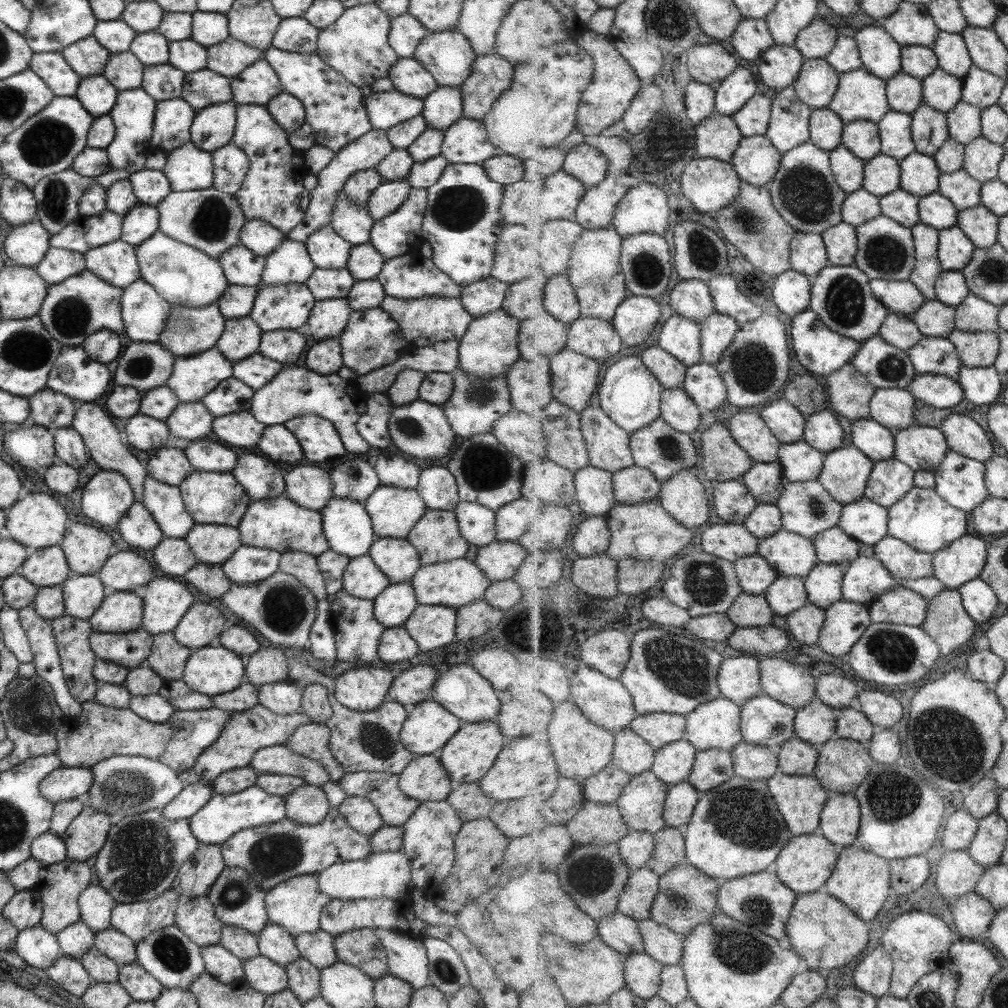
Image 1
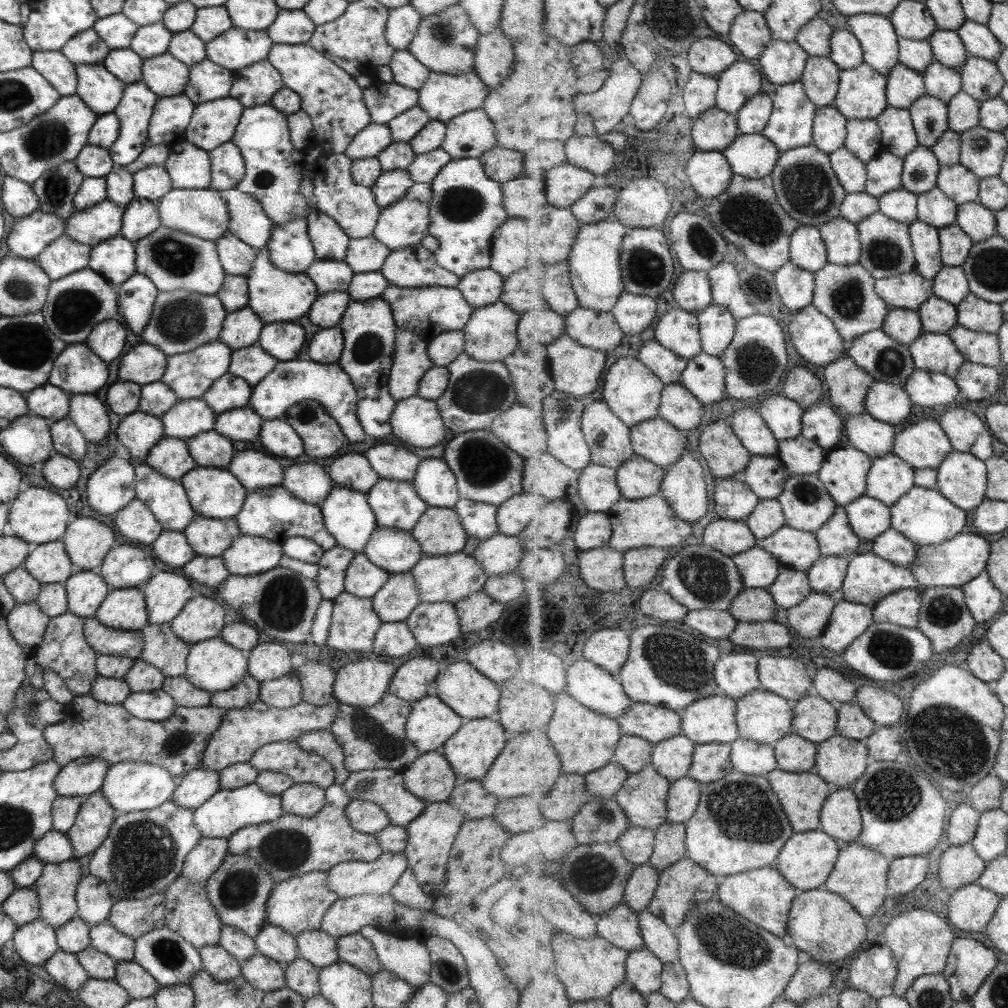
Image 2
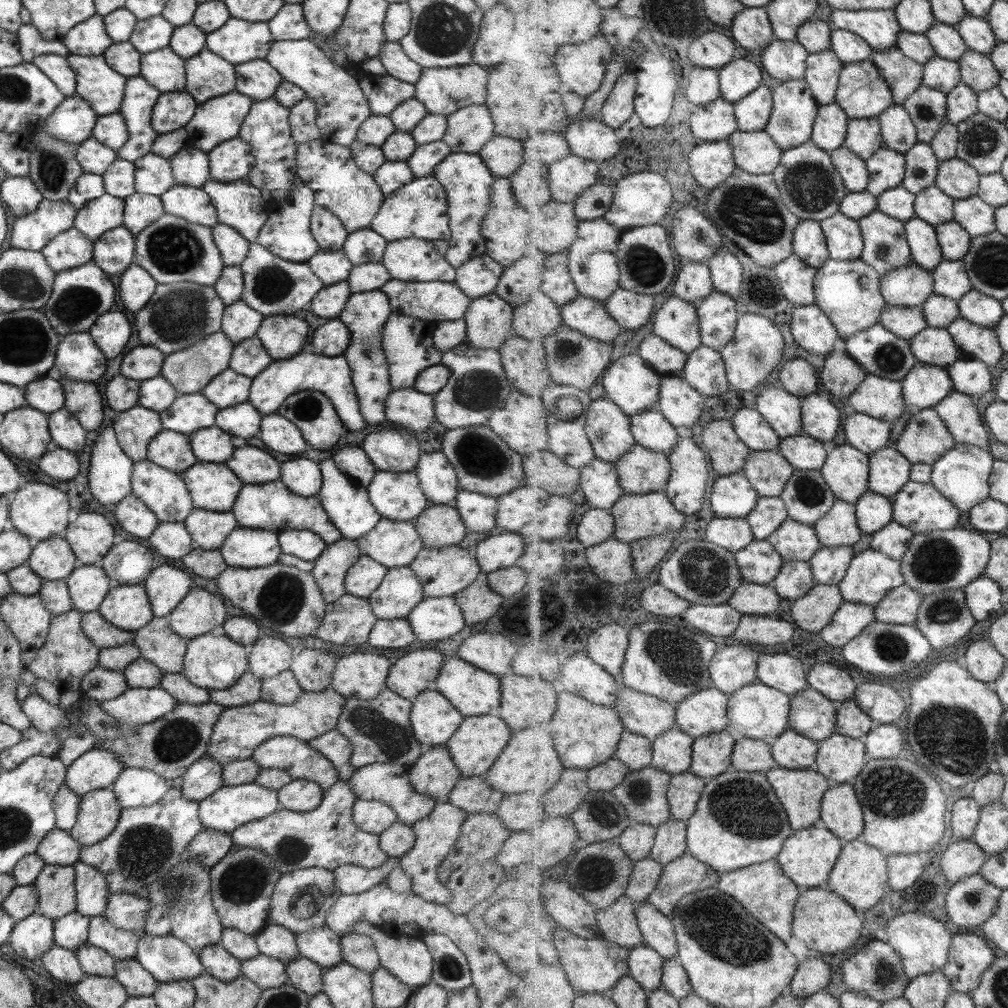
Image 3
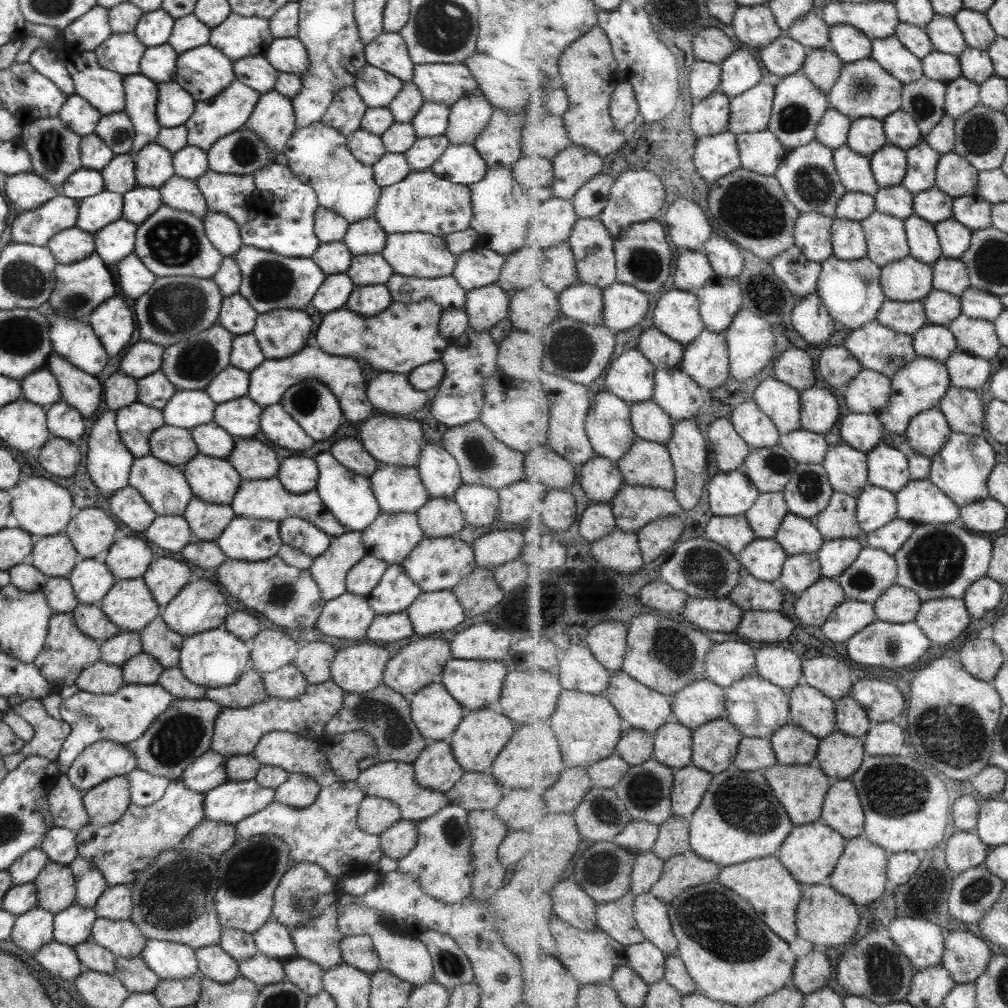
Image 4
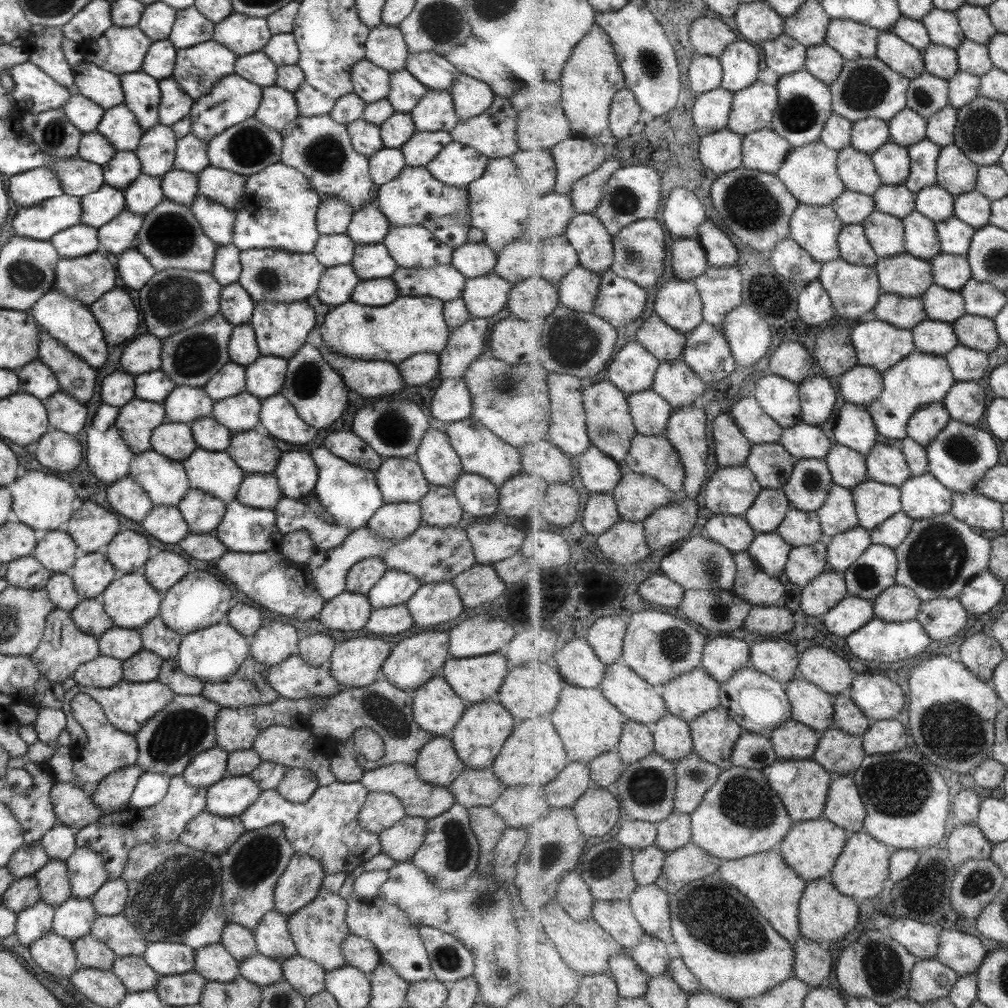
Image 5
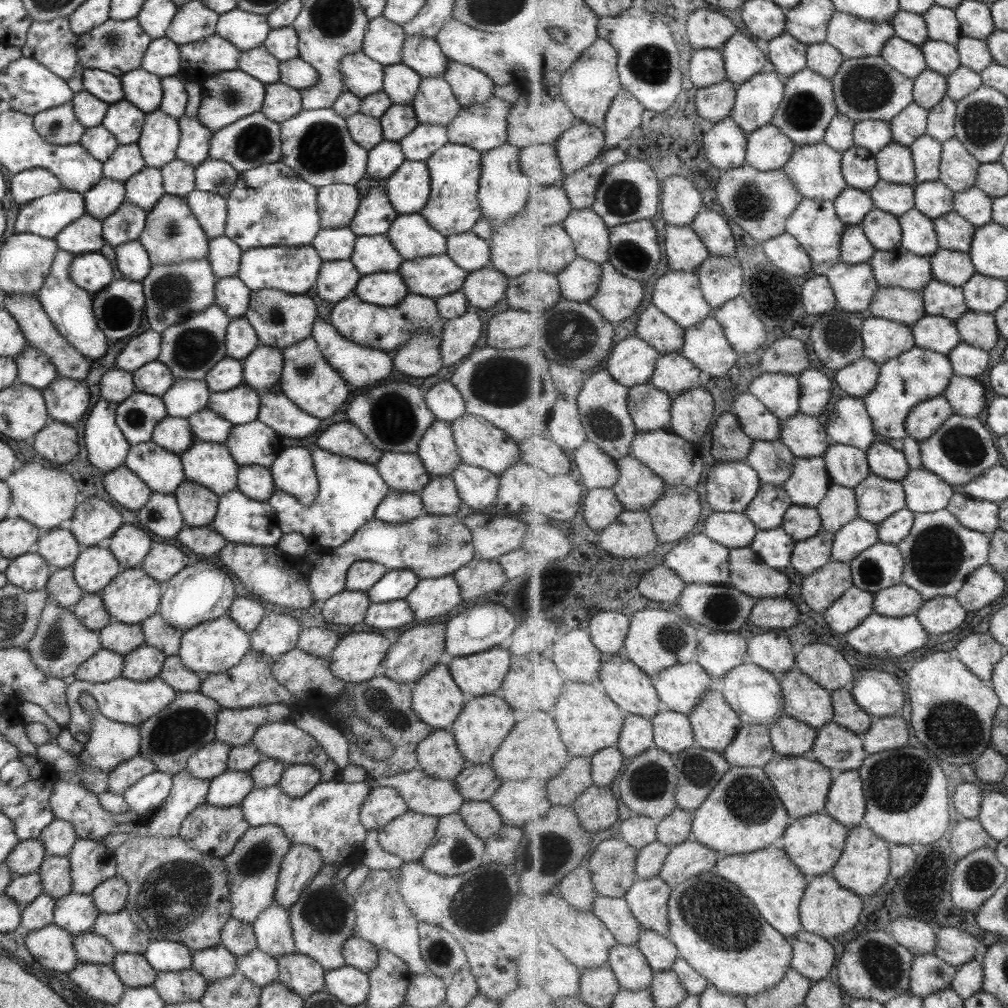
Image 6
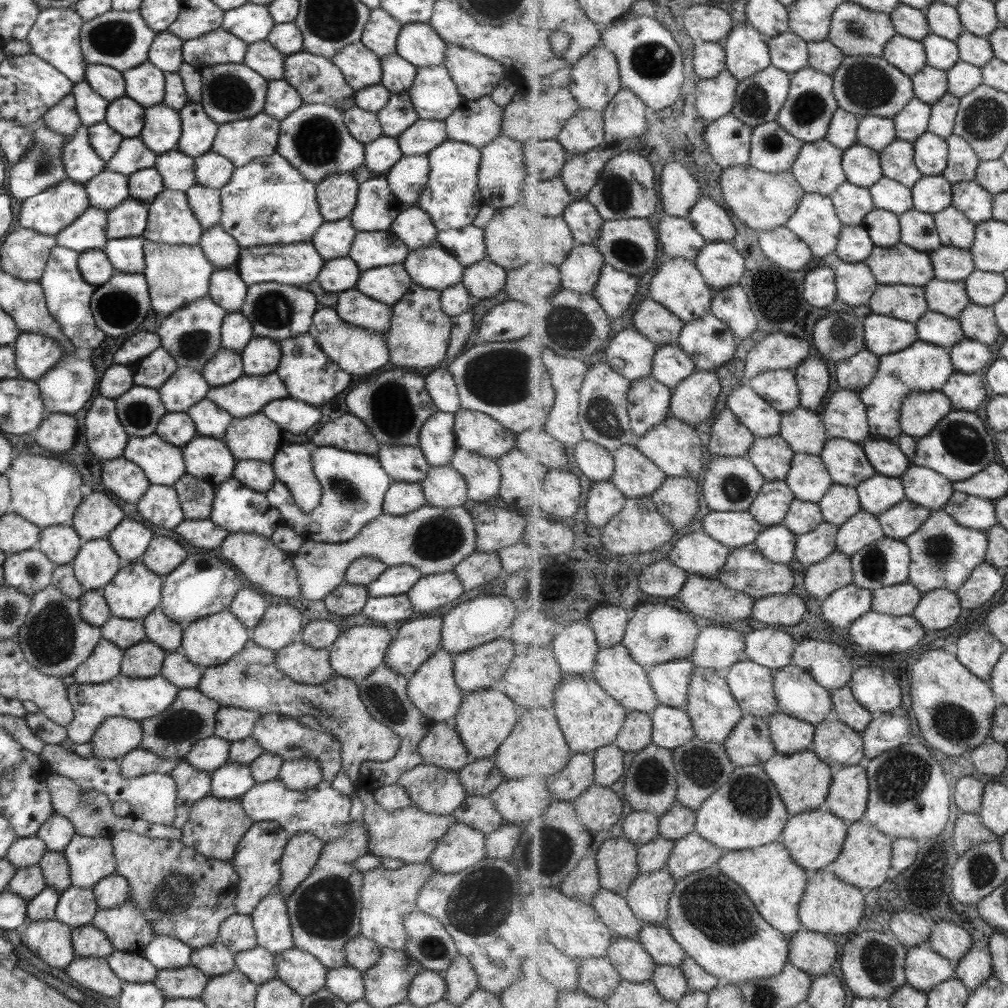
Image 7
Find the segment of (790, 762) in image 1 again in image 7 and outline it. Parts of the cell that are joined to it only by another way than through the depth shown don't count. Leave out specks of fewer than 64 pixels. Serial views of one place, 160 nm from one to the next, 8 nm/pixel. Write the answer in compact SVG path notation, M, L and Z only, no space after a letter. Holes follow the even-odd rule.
M780 710L767 719L777 753L793 754L810 750L816 736L816 725L785 714Z

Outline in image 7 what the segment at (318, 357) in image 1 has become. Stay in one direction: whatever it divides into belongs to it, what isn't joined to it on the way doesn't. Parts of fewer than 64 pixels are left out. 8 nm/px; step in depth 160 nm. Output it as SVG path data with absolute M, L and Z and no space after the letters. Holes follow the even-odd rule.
M357 289L345 290L337 294L335 312L345 324L369 333L379 333L385 337L389 331L391 307L367 298Z

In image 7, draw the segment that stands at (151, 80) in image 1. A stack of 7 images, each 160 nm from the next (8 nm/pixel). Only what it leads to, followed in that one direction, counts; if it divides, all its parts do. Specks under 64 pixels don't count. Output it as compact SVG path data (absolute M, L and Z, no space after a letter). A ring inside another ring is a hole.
M169 31L156 33L150 44L147 61L161 73L177 73L182 61L182 41Z

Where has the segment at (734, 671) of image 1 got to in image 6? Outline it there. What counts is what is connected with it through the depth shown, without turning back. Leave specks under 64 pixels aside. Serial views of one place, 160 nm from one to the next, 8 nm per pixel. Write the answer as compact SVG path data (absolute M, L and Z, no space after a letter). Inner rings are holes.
M706 631L697 652L697 662L709 676L720 681L736 666L748 661L748 640L736 632Z

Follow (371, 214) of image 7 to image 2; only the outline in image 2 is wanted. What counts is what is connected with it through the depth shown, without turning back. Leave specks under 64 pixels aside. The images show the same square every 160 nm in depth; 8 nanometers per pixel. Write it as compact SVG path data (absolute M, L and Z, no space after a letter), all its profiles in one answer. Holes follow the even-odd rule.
M351 238L348 240L345 264L354 273L377 272L390 253L386 246L373 238Z

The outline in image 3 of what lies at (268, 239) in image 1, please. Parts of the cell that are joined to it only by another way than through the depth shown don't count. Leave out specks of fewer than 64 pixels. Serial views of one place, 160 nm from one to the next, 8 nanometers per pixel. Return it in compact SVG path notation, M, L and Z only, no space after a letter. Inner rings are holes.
M207 180L201 188L215 207L217 220L253 243L268 217L260 190L245 180L221 183Z

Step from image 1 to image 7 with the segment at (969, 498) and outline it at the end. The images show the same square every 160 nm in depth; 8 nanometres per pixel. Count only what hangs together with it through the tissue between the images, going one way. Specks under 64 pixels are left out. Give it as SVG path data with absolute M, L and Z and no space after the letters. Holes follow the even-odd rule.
M953 409L929 435L917 441L917 454L912 460L913 464L936 470L953 483L975 476L995 463L995 456L999 456L998 448L995 448L995 442L989 436L983 420L977 414L965 410L955 412Z

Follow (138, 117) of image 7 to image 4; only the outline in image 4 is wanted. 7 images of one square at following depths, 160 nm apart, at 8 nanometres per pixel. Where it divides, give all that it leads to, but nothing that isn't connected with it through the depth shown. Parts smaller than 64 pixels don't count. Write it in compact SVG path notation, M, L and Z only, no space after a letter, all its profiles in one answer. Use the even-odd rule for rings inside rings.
M123 111L101 116L93 133L111 149L114 155L128 153L134 137L131 121Z

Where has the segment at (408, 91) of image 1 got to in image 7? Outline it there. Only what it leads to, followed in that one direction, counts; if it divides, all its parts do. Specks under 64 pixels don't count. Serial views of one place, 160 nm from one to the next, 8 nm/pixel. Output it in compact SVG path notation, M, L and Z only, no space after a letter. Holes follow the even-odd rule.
M374 8L364 24L360 42L378 59L396 54L396 39L401 27L402 24L393 20L383 9Z

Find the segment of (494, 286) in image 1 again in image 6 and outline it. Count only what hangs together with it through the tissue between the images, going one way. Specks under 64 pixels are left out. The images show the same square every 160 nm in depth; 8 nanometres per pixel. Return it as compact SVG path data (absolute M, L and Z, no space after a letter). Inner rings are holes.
M470 231L447 236L446 255L467 273L490 264L490 246Z

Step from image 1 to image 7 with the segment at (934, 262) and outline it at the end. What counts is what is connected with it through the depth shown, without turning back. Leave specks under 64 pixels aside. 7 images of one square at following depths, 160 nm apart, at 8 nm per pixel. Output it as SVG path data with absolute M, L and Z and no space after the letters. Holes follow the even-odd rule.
M913 208L900 215L900 225L902 241L915 250L931 254L944 245L934 214Z

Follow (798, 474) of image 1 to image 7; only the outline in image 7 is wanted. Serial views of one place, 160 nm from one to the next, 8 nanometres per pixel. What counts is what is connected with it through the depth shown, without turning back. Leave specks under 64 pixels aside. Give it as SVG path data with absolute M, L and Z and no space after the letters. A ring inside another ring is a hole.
M801 406L783 414L780 435L797 453L815 455L824 452L829 439L824 419L815 410Z

